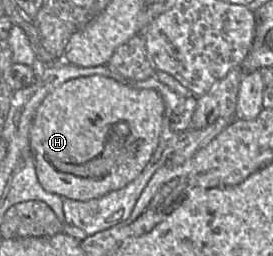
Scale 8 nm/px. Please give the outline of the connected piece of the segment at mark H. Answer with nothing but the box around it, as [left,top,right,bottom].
[30,75,165,201]

